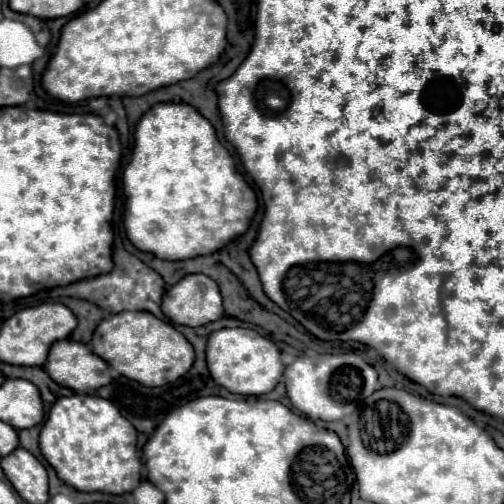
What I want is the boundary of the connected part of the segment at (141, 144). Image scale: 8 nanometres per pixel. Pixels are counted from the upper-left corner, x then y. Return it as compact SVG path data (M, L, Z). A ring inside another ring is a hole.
M158 103L144 113L134 137L132 161L122 173L126 195L124 227L134 247L166 261L184 261L212 255L248 231L250 221L258 211L256 193L234 169L234 161L218 141L210 121L194 107L186 103Z

